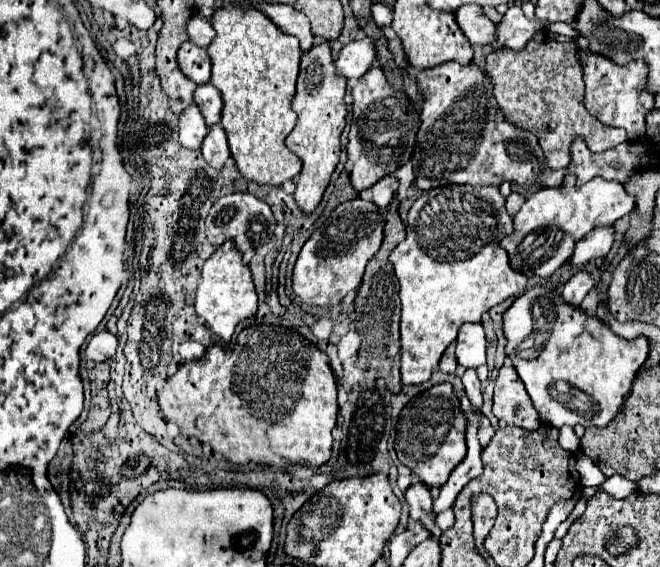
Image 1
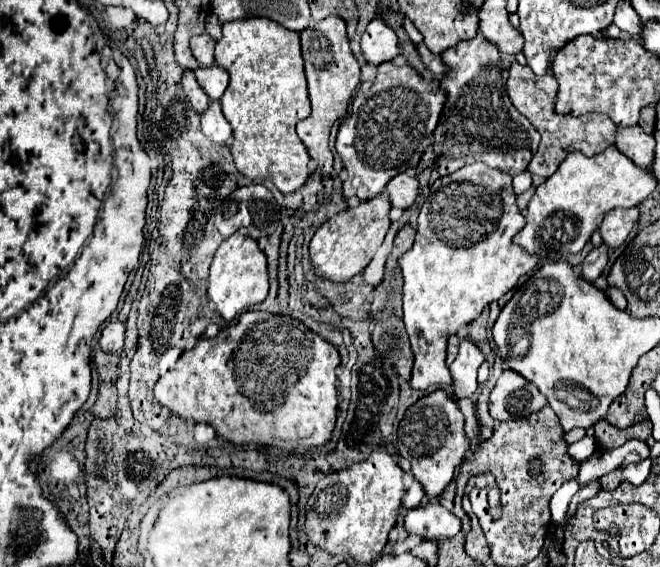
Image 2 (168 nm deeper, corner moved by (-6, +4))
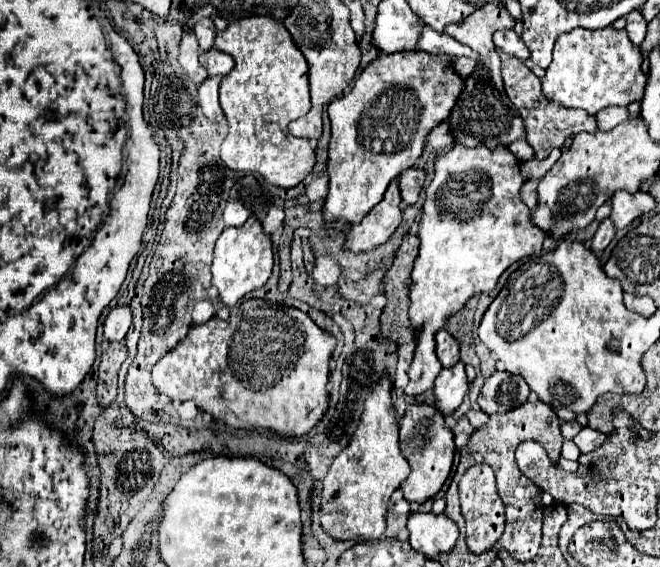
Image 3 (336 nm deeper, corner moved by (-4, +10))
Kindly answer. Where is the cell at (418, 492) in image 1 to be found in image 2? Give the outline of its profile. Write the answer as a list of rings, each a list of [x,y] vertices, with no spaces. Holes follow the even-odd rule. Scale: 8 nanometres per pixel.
[[[432,501],[426,507],[408,511],[404,527],[408,533],[420,539],[440,541],[440,539],[452,539],[456,531],[460,531],[460,519],[454,513],[446,511],[438,501]]]

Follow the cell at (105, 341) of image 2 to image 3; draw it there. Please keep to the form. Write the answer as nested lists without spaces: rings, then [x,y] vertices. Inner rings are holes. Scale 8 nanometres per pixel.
[[[114,307],[104,321],[106,341],[122,341],[130,327],[130,321],[132,321],[130,307]]]

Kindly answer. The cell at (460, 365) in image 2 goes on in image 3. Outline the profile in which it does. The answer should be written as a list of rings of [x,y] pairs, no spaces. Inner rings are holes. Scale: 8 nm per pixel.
[[[462,361],[450,369],[440,371],[434,383],[434,397],[436,397],[436,407],[446,417],[460,407],[466,393],[468,393],[468,377]]]

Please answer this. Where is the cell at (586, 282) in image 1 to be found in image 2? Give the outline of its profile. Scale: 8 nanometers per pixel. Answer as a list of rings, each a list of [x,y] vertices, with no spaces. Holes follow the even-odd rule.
[[[602,243],[600,247],[592,249],[588,253],[588,257],[584,259],[584,263],[582,263],[582,277],[586,281],[596,281],[602,275],[606,263],[608,263],[608,247]]]

